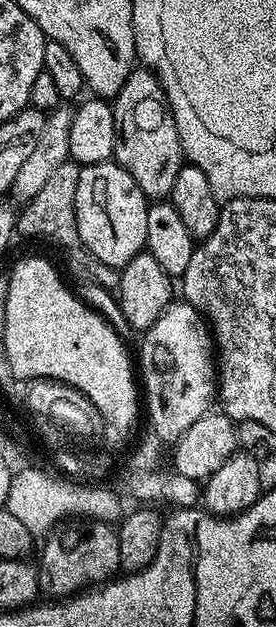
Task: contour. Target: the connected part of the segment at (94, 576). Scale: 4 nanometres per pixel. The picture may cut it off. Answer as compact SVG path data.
M68 518L52 528L43 537L44 549L38 559L40 574L40 590L48 598L67 598L75 596L89 588L107 584L121 571L120 555L118 554L118 531L111 523L85 518Z

